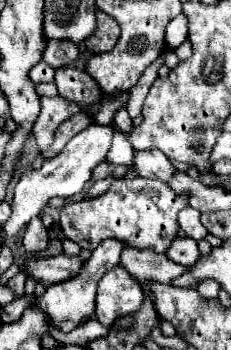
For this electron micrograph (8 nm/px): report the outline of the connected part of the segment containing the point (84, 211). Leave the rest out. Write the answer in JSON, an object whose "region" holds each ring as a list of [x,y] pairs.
{"region":[[[127,180],[111,184],[111,188],[91,200],[79,200],[65,204],[61,208],[61,230],[83,250],[93,250],[101,240],[115,238],[129,248],[155,250],[165,254],[171,242],[177,238],[179,224],[177,214],[181,208],[189,206],[187,194],[175,194],[167,184],[155,180]]]}

